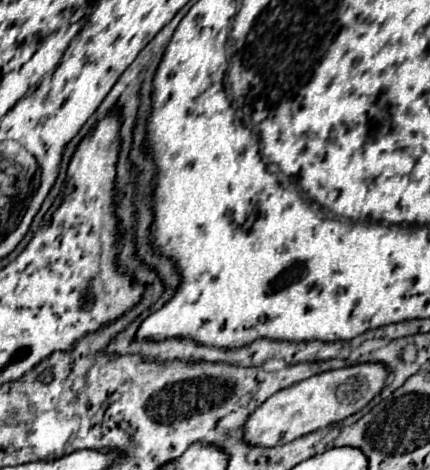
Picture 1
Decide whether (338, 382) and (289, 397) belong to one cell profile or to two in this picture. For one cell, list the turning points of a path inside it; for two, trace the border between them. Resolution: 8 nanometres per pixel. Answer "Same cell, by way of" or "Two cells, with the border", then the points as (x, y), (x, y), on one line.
Same cell, by way of (312, 404)

